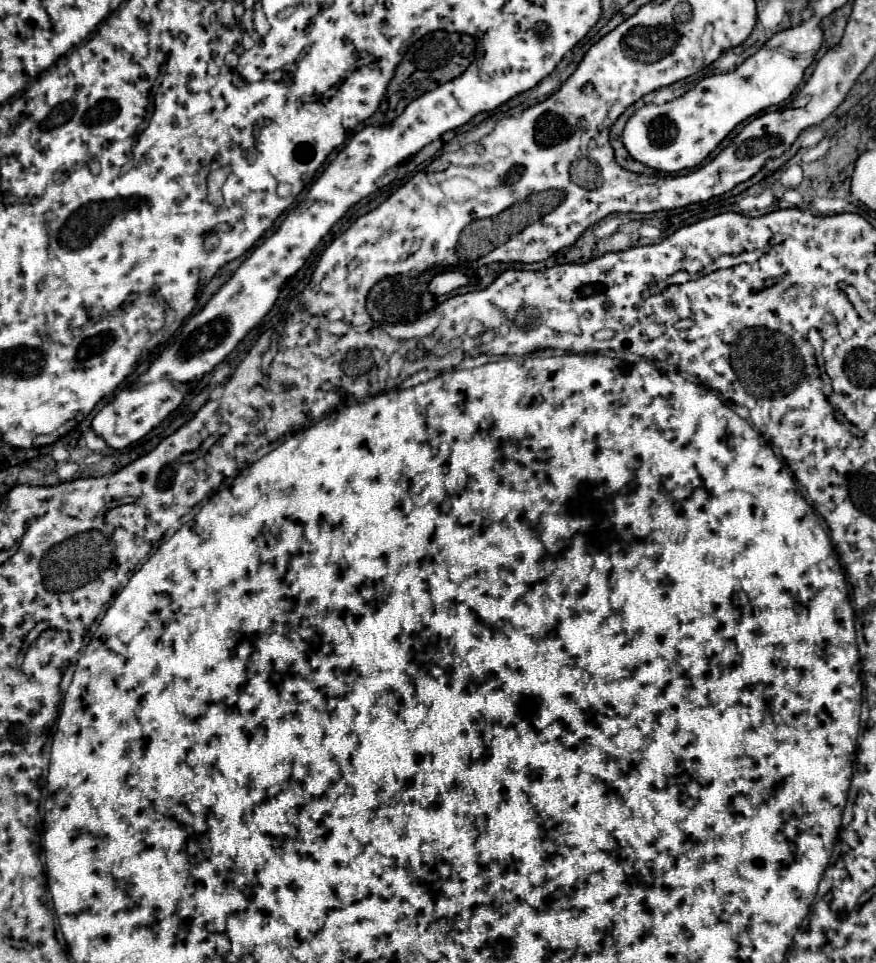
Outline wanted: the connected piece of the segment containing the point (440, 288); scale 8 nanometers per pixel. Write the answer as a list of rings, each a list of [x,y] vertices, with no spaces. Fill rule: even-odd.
[[[447,270],[447,272],[443,272],[443,274],[437,274],[437,276],[431,280],[429,290],[439,296],[439,294],[449,294],[449,292],[453,292],[455,288],[459,288],[459,286],[463,286],[463,284],[467,284],[467,276],[465,276],[465,274],[461,274],[461,272],[457,272],[457,270]]]

